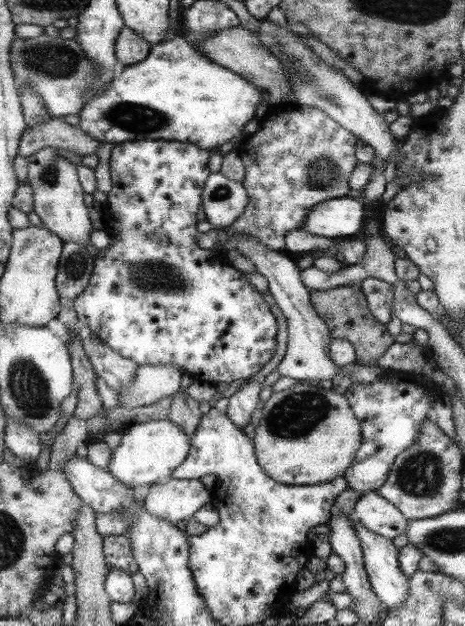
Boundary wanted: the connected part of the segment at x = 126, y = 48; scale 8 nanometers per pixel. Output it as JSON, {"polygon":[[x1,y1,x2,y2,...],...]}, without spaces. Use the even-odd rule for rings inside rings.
{"polygon":[[121,27,115,39,116,61,120,68,140,63,151,52,151,45,129,27]]}

